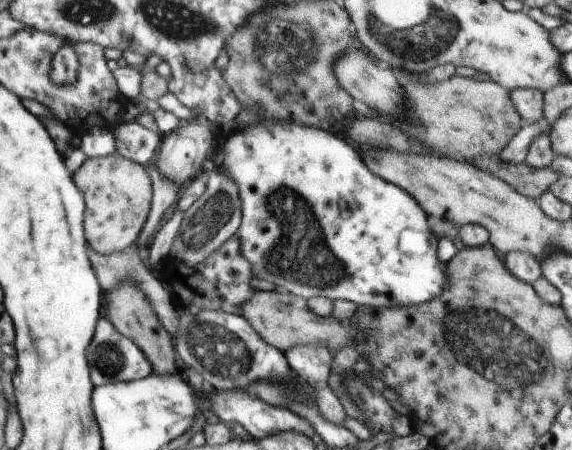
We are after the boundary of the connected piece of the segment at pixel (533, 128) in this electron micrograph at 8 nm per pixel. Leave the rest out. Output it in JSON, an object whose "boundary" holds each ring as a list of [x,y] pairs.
{"boundary":[[[543,119],[535,123],[525,123],[523,129],[515,135],[507,147],[497,153],[499,159],[508,164],[520,164],[525,159],[530,141],[540,133],[548,135],[549,130],[550,125]]]}

